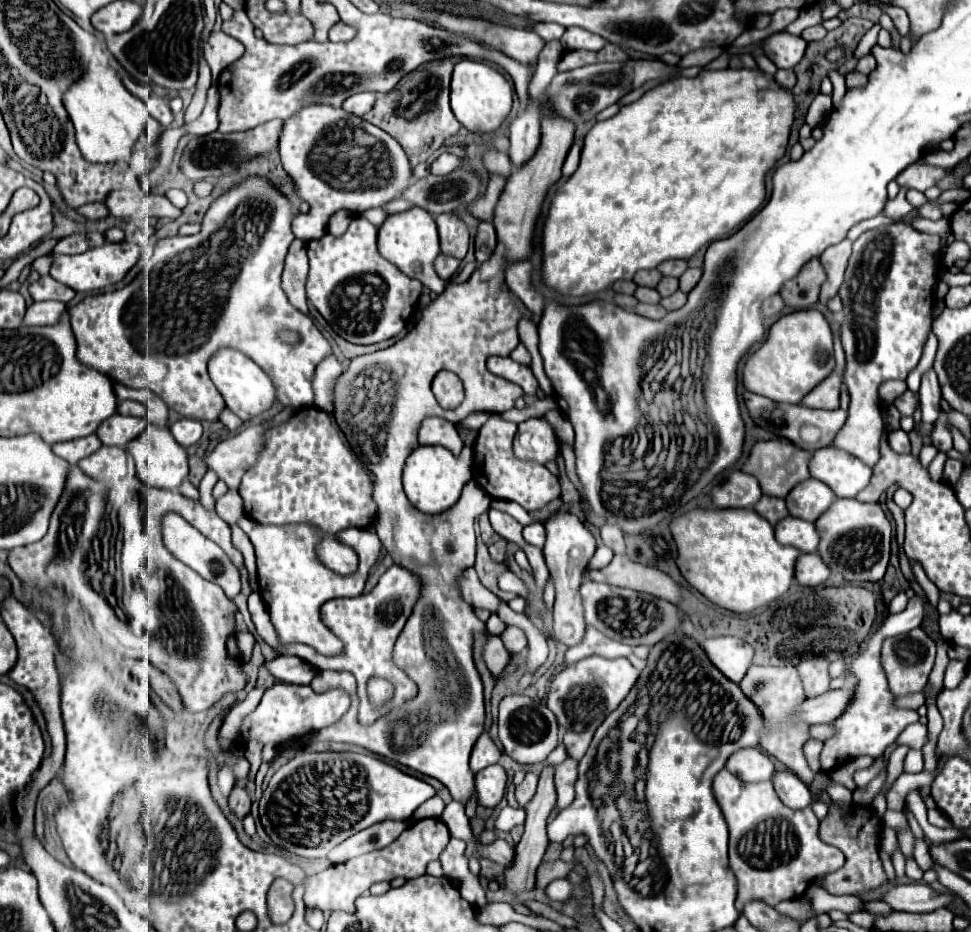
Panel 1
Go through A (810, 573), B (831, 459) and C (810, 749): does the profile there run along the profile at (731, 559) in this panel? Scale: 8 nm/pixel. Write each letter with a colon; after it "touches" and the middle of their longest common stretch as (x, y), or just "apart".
A: touches (794, 566)
B: apart
C: apart

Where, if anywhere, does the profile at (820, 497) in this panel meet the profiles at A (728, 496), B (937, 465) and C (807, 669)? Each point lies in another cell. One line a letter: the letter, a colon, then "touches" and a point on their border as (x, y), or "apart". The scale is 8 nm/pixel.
A: apart
B: apart
C: apart

